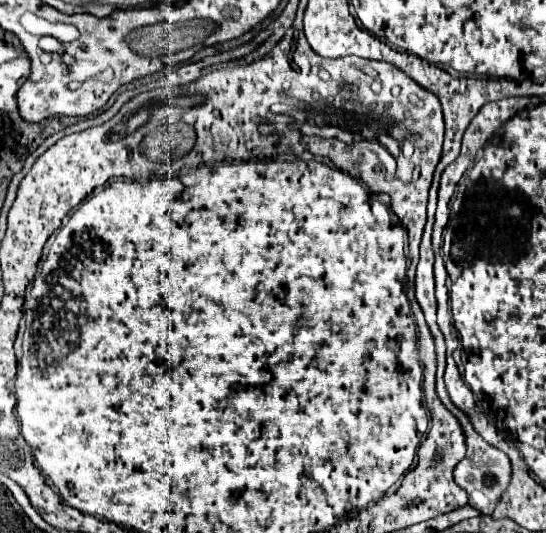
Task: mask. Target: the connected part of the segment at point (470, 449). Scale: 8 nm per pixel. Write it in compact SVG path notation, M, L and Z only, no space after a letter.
M469 422L461 424L461 428L465 432L467 456L455 468L455 482L469 494L469 506L477 508L481 514L491 514L511 480L511 462L501 450L489 448L489 444L485 444L485 440L473 432L473 426Z

